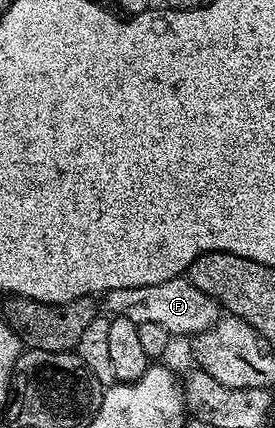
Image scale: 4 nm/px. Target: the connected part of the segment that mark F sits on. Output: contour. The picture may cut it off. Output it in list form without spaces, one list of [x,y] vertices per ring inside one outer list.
[[[187,277],[163,281],[159,285],[139,285],[135,289],[111,289],[110,291],[104,292],[103,307],[104,310],[106,307],[110,311],[108,314],[113,317],[125,315],[127,321],[163,325],[163,329],[167,329],[170,336],[173,337],[177,337],[177,335],[196,337],[199,333],[203,333],[209,329],[211,325],[215,325],[223,315],[221,304],[216,303],[207,293],[203,293],[203,289],[195,289],[195,285],[191,285],[191,281]]]

